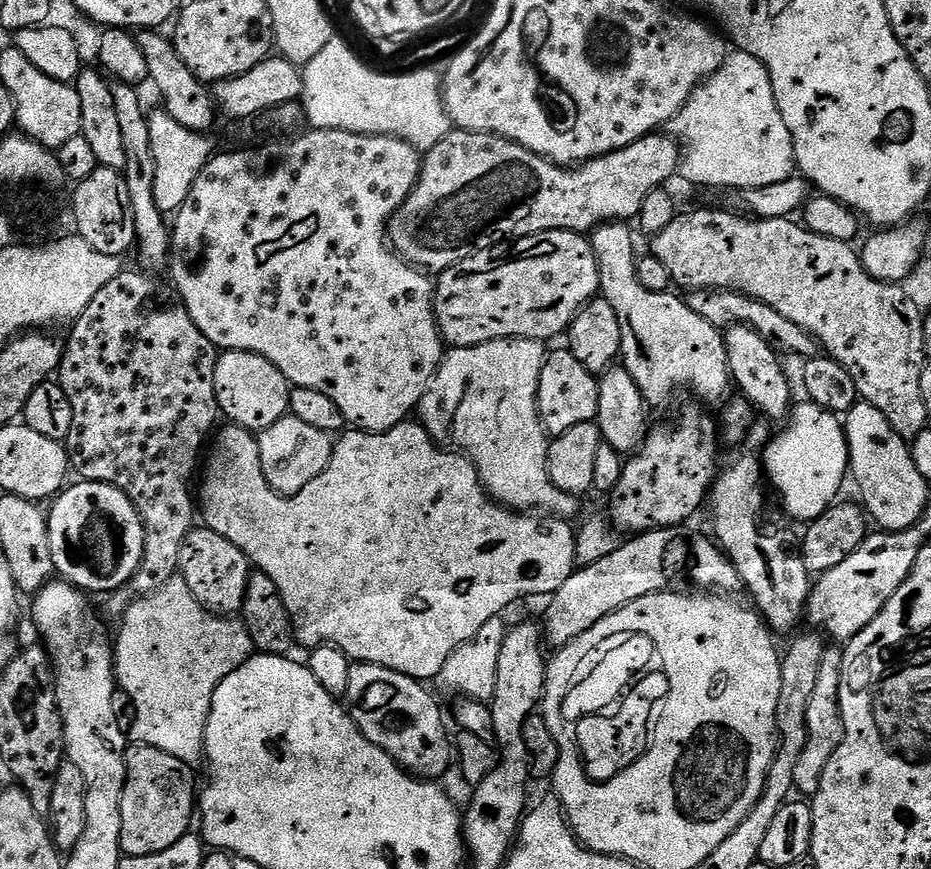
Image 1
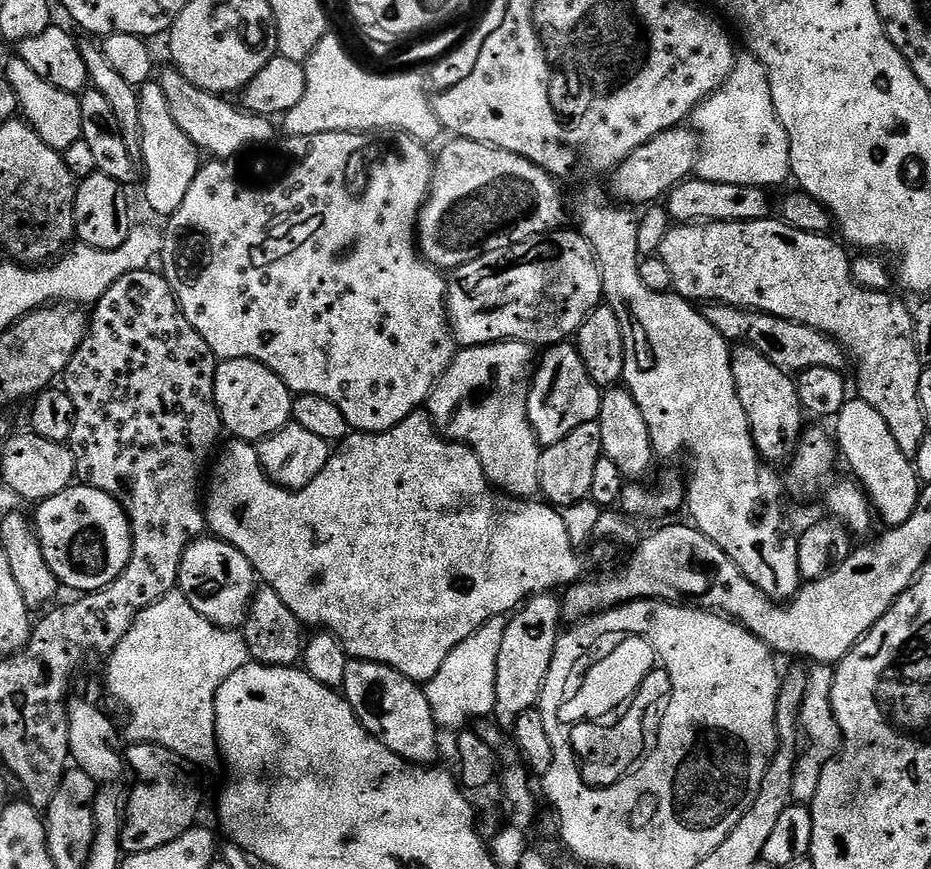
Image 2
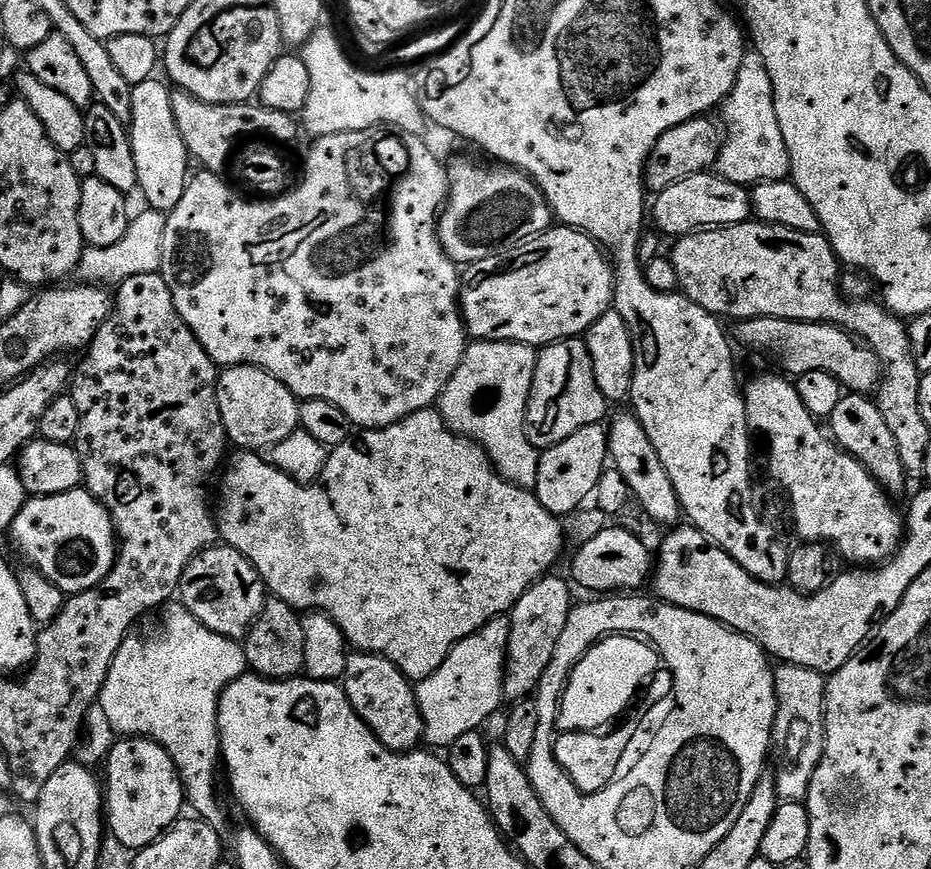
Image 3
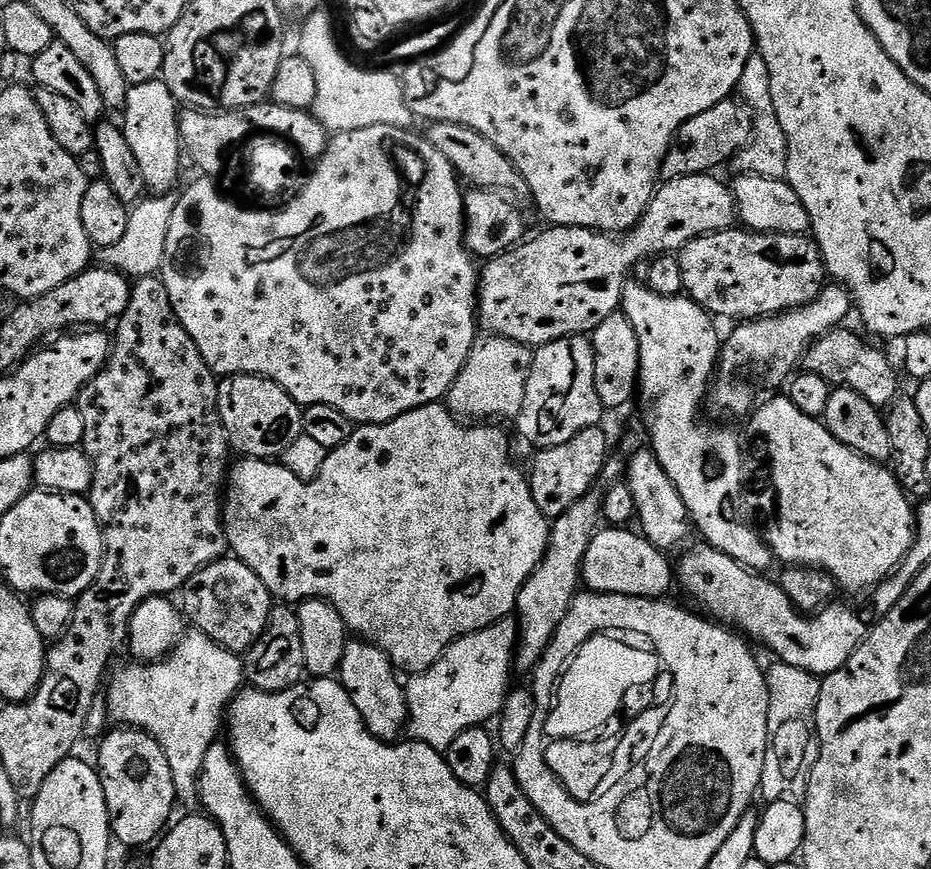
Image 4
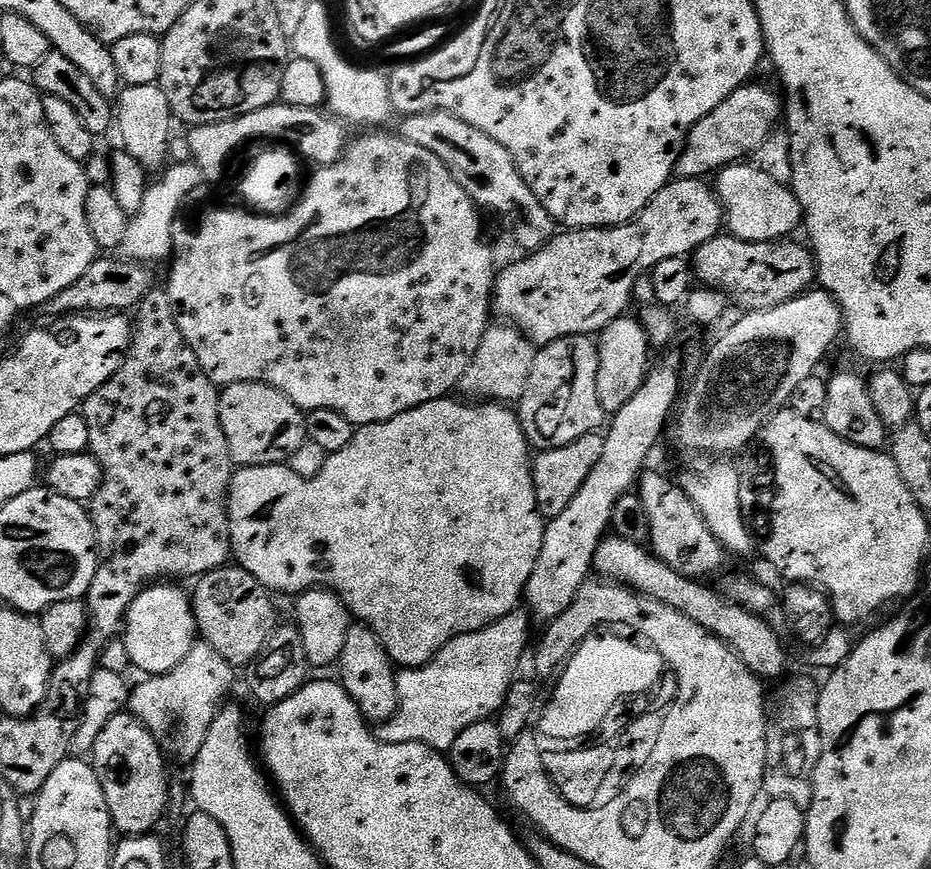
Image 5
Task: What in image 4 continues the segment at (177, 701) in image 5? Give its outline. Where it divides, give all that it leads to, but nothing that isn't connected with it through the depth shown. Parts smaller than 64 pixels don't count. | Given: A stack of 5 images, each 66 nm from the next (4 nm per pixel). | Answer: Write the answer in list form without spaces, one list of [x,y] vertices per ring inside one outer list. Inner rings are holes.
[[[192,630],[164,657],[155,662],[136,662],[133,668],[124,668],[112,680],[112,697],[107,697],[108,710],[113,721],[129,728],[138,728],[150,734],[162,746],[170,770],[183,777],[184,768],[199,770],[206,762],[210,746],[217,743],[226,720],[226,709],[236,699],[236,693],[246,684],[246,664],[237,653],[223,648],[203,633]]]

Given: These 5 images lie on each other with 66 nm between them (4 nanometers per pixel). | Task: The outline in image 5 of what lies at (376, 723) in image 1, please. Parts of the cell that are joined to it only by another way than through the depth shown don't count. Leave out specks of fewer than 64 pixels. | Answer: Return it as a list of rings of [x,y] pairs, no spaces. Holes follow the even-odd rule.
[[[359,622],[353,623],[352,629],[346,634],[346,647],[340,655],[338,671],[339,683],[344,685],[350,698],[354,698],[365,720],[383,722],[395,715],[400,705],[396,685],[398,672],[374,630]]]

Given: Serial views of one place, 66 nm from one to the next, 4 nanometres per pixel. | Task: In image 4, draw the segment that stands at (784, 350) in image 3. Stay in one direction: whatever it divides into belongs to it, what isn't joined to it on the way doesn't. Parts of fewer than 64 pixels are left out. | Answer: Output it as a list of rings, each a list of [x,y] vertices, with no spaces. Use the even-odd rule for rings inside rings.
[[[848,326],[832,329],[824,336],[819,336],[808,347],[804,355],[803,371],[813,372],[833,386],[847,386],[852,392],[858,393],[878,410],[891,409],[898,399],[896,391],[900,388],[900,380],[896,377],[896,368],[888,361],[884,352],[879,352],[872,344],[867,344],[856,332],[851,332]]]

